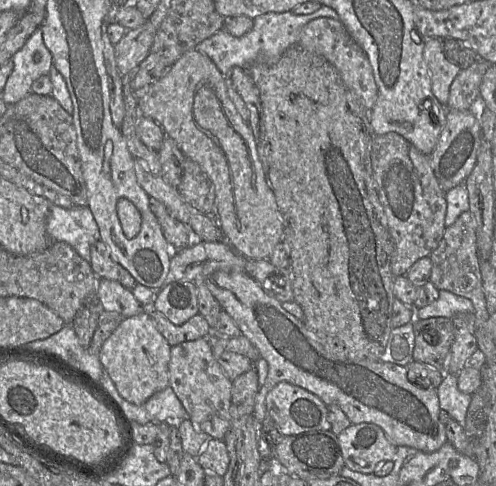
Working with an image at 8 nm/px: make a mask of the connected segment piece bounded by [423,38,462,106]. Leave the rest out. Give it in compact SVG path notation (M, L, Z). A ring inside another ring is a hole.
M438 38L425 39L423 57L430 74L432 93L446 106L450 86L462 68L445 57L442 40Z

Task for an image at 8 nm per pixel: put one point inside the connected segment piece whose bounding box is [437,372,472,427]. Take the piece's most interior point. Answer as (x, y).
(451, 399)

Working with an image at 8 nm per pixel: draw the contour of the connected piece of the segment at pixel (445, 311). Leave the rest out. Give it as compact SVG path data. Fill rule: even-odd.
M439 290L439 297L427 306L415 309L416 319L430 317L453 318L458 314L472 314L474 307L472 301L466 297L446 290Z

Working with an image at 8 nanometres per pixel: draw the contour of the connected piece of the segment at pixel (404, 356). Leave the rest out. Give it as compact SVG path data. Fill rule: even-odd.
M413 322L392 328L388 343L380 360L408 366L413 361L415 335Z

